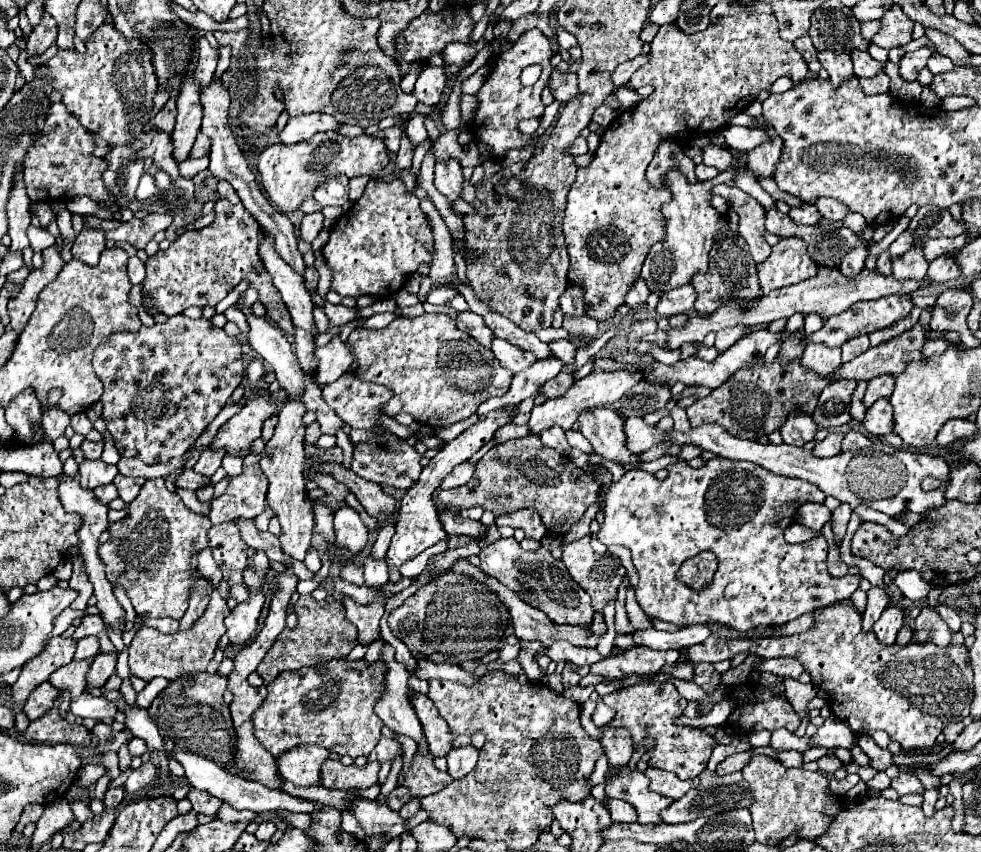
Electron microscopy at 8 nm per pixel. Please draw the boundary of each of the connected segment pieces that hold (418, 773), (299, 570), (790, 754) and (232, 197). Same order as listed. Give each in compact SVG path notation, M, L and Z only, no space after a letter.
M420 752L414 756L412 770L404 778L404 786L410 788L414 798L424 798L428 794L440 792L444 786L448 786L454 778L448 772L438 770L432 764L432 754L422 756Z
M284 556L284 564L288 564L300 580L312 580L314 578L314 572L310 572L304 562L298 562L298 560L290 558L290 556Z
M778 750L778 760L784 766L802 766L802 754L796 750Z
M226 180L218 182L218 194L220 194L220 198L226 198L226 200L232 202L232 204L238 204L238 202L240 202L240 196L238 196L236 190L232 188L232 184L226 182Z

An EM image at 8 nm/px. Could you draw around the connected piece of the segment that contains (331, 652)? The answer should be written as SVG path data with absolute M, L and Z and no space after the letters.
M300 596L294 608L298 616L298 626L292 630L284 628L256 668L264 684L274 680L274 676L278 676L280 672L298 670L302 666L314 666L320 664L320 660L328 660L330 656L348 656L350 650L356 646L356 628L346 622L344 606L340 602L328 604L312 600L312 596Z

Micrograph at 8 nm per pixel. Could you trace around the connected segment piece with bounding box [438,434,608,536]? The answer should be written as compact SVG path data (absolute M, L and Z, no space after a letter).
M530 434L490 448L484 458L478 460L476 472L470 482L454 490L440 492L438 502L442 508L452 512L480 506L484 510L494 512L496 516L522 508L536 510L542 516L546 530L558 532L562 536L570 532L574 524L578 524L578 520L592 504L598 502L602 488L598 474L604 472L608 472L604 466L596 466L594 472L578 468L568 456L544 446L538 436Z

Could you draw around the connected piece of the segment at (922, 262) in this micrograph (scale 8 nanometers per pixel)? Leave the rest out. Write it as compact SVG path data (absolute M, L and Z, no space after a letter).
M912 248L906 254L902 254L900 258L892 260L892 268L894 268L892 276L896 280L900 280L900 282L910 280L910 278L924 280L924 276L926 276L926 264L928 264L928 260L924 258L924 254L920 250Z

